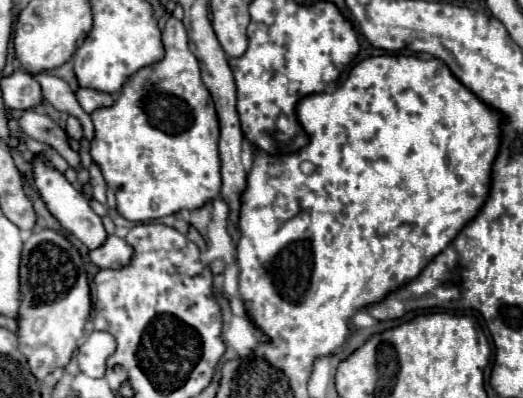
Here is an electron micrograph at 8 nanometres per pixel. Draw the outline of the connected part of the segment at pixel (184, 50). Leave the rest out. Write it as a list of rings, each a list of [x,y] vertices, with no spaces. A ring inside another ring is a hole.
[[[170,17],[162,29],[162,41],[166,47],[164,59],[132,75],[132,79],[128,79],[128,83],[116,95],[116,103],[112,107],[98,109],[90,115],[96,131],[92,139],[92,159],[116,195],[118,213],[134,223],[174,215],[182,209],[194,211],[220,195],[218,119],[212,97],[200,79],[198,59],[188,47],[182,21]],[[166,81],[178,81],[178,95],[166,93]]]

